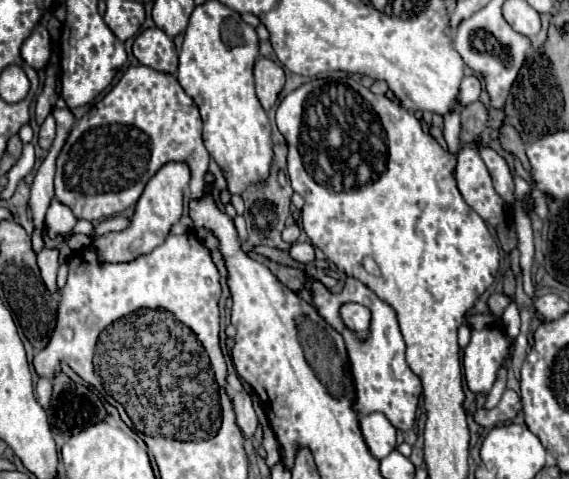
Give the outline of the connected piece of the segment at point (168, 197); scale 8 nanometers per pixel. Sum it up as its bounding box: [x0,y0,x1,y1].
[92,163,190,263]

